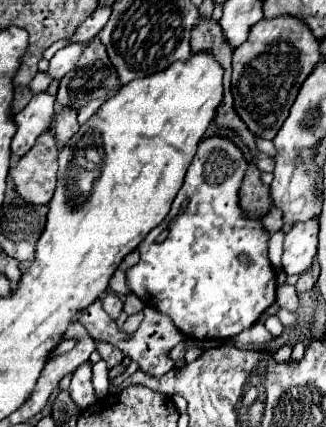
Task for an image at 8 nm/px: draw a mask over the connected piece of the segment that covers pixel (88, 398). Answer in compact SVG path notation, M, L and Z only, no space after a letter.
M91 363L81 365L81 367L73 373L69 391L71 391L73 401L77 401L79 409L83 409L83 411L97 401L97 399L95 399L93 385L91 385Z

